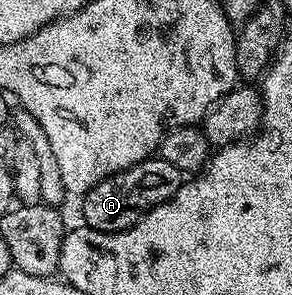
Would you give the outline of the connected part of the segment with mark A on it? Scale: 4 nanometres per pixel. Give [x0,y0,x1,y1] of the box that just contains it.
[82,158,180,232]

